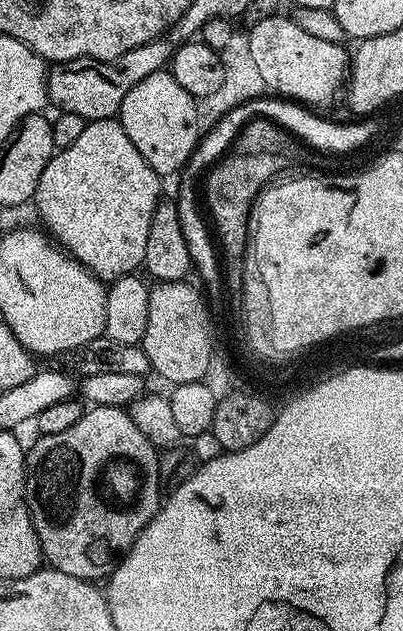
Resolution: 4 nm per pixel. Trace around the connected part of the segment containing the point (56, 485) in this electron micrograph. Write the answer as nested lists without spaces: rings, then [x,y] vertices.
[[[91,405],[80,416],[80,420],[76,420],[76,424],[72,424],[72,428],[55,434],[43,434],[35,437],[35,439],[34,447],[29,447],[26,450],[26,507],[30,510],[30,519],[34,525],[38,542],[42,546],[42,557],[53,569],[60,572],[68,572],[68,576],[76,576],[87,580],[99,580],[98,578],[102,577],[102,579],[105,579],[114,573],[114,567],[120,556],[130,549],[130,546],[134,543],[135,536],[150,523],[151,519],[154,518],[155,511],[159,508],[159,451],[154,443],[148,440],[148,436],[144,436],[144,432],[140,432],[140,428],[136,428],[136,424],[130,419],[129,413],[121,406]]]

